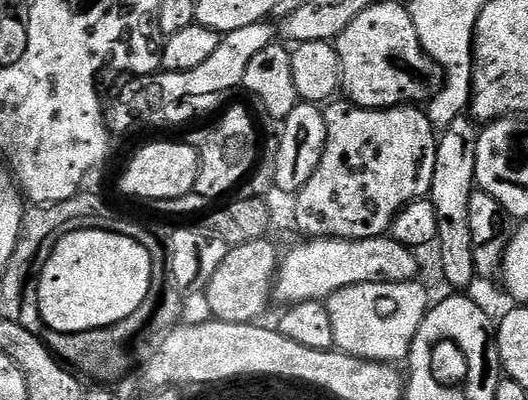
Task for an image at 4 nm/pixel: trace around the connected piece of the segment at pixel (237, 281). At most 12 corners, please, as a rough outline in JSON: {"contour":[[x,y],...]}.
{"contour":[[229,247],[204,291],[209,317],[257,323],[272,303],[280,250]]}

